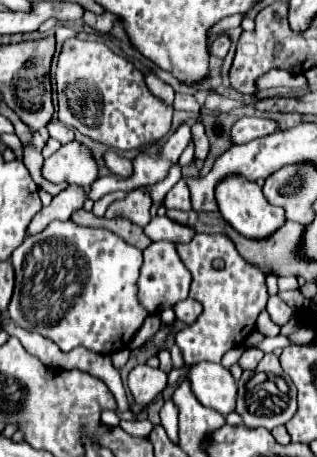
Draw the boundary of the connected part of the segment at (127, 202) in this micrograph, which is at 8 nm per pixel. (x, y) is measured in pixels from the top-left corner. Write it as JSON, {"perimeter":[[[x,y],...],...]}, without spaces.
{"perimeter":[[[138,187],[128,191],[124,199],[110,203],[110,207],[106,209],[106,217],[128,217],[140,227],[144,227],[150,221],[150,205],[150,193],[144,187]]]}

